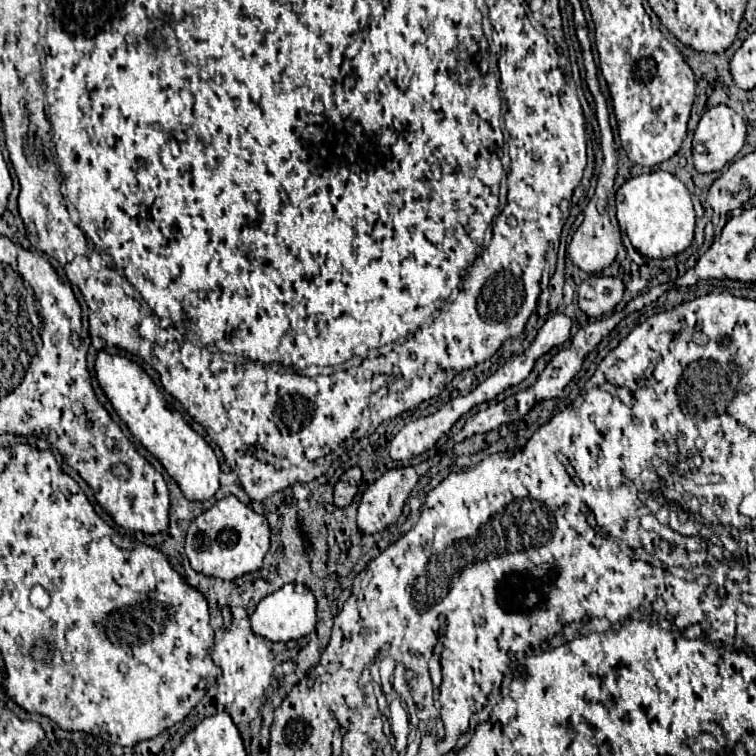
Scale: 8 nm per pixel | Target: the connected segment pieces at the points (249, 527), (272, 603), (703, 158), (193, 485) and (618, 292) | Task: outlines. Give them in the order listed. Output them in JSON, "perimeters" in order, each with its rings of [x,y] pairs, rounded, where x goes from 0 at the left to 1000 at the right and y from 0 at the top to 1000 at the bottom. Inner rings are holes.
{"perimeters":[[[[312,656],[288,661],[278,675],[267,677],[251,690],[246,704],[246,735],[254,754],[291,767],[310,767],[315,762],[339,757],[357,725],[357,696],[352,683],[339,680],[323,669]]],[[[376,772],[362,786],[352,788],[333,815],[336,839],[357,847],[357,849],[381,849],[394,847],[410,839],[418,828],[418,791],[402,772]]],[[[944,140],[923,161],[923,169],[918,172],[915,183],[915,206],[918,206],[918,220],[923,228],[950,228],[955,225],[963,214],[971,212],[971,206],[981,198],[981,153],[974,151],[966,140]]],[[[132,466],[127,474],[127,503],[175,577],[212,608],[217,622],[233,635],[249,661],[275,661],[286,653],[291,646],[291,614],[283,595],[246,561],[241,548],[222,542],[201,500],[183,481],[167,471],[146,471]]],[[[780,365],[765,381],[765,405],[783,421],[802,418],[823,397],[825,376],[810,365]]]]}

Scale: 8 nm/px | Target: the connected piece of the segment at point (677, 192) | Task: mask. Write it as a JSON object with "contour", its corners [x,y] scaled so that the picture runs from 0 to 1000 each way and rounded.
{"contour":[[[868,225],[833,235],[815,251],[815,288],[836,325],[854,341],[886,341],[918,317],[918,275],[910,249],[886,228]]]}

